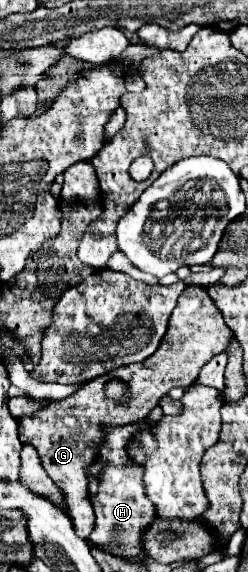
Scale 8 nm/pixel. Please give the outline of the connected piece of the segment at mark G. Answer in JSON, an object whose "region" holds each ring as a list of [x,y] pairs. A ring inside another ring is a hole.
{"region":[[[188,286],[172,312],[168,336],[164,336],[160,348],[148,360],[130,364],[128,368],[118,368],[116,372],[108,372],[108,376],[98,376],[96,380],[86,382],[72,396],[56,400],[46,408],[40,408],[38,412],[18,420],[20,442],[32,444],[36,448],[46,474],[62,492],[66,514],[70,516],[76,534],[82,540],[86,540],[94,528],[94,512],[86,492],[88,482],[84,480],[84,468],[88,468],[88,464],[96,460],[96,448],[102,440],[104,426],[122,426],[144,420],[154,410],[160,396],[166,396],[176,386],[194,384],[200,368],[210,362],[212,356],[224,352],[224,344],[228,344],[232,336],[232,330],[224,324],[224,318],[212,304],[206,288]],[[112,378],[122,380],[130,388],[124,400],[110,400],[104,394],[104,384]]]}

